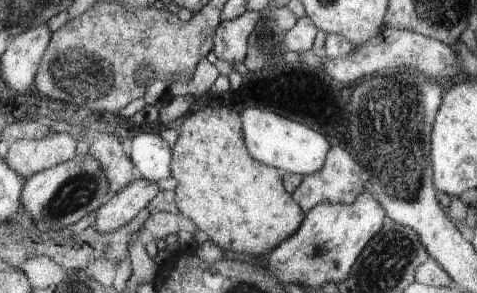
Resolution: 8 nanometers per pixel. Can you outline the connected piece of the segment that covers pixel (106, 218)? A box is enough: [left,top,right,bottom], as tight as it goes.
[95,176,159,234]

